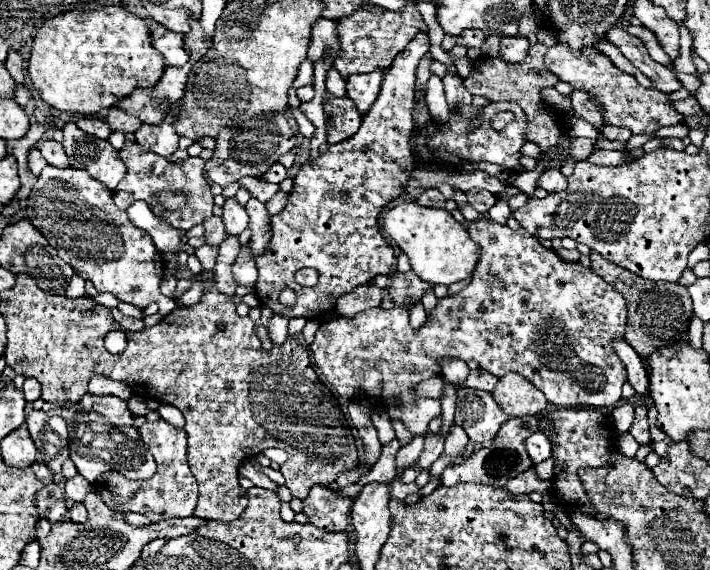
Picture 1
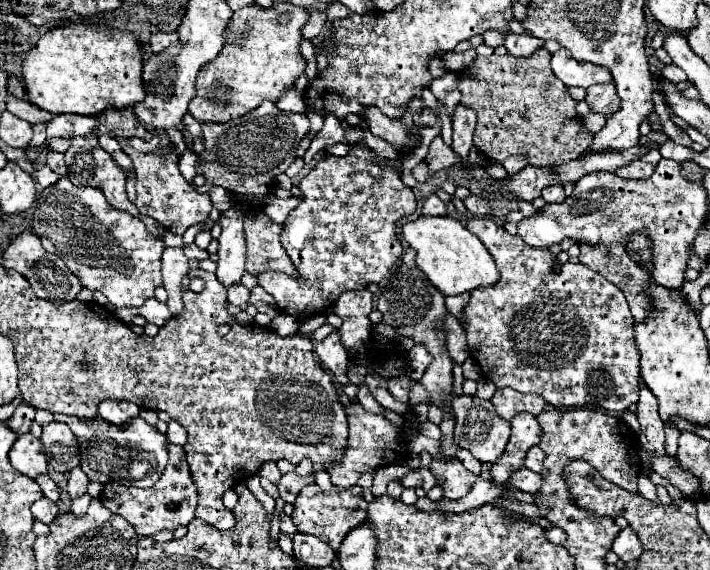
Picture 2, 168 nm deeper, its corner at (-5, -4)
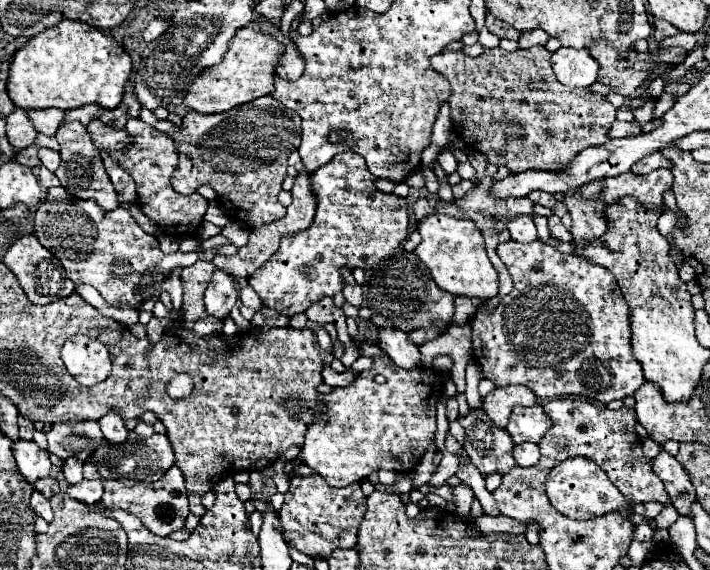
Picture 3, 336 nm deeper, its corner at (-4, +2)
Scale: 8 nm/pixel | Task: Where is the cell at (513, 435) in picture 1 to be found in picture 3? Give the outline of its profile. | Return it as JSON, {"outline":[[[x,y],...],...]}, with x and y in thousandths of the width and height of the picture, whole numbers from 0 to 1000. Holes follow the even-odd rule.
{"outline":[[[752,709],[746,716],[727,712],[718,726],[715,740],[715,758],[724,772],[724,779],[735,775],[761,775],[761,768],[775,754],[777,740],[769,730],[766,716],[761,709]]]}

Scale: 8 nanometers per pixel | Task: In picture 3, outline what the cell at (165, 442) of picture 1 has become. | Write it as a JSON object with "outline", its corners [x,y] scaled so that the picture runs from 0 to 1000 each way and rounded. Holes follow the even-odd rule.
{"outline":[[[242,818],[237,832],[228,835],[228,842],[214,849],[189,849],[189,853],[172,853],[166,842],[146,842],[146,870],[144,888],[155,891],[172,891],[183,902],[194,905],[200,919],[220,940],[239,940],[248,930],[259,926],[259,916],[268,902],[265,895],[265,874],[259,860],[259,839],[251,818]]]}

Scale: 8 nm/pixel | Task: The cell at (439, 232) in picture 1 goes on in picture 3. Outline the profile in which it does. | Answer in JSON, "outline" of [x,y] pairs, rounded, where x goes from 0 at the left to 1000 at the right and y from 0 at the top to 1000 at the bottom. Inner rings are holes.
{"outline":[[[606,375],[589,393],[594,425],[586,432],[589,453],[603,467],[614,502],[639,519],[687,526],[701,516],[701,477],[693,470],[676,404],[665,386],[645,386],[623,375]]]}

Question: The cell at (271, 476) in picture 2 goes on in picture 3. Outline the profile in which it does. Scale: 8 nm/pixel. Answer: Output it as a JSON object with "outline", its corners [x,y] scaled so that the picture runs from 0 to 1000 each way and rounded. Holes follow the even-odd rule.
{"outline":[[[390,807],[385,812],[386,835],[385,842],[393,865],[401,867],[408,853],[408,839],[400,830],[401,811]]]}

